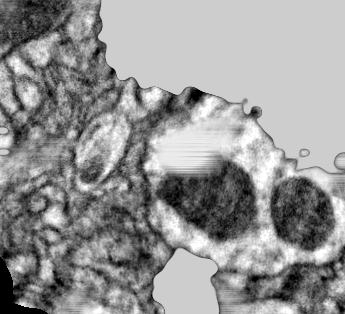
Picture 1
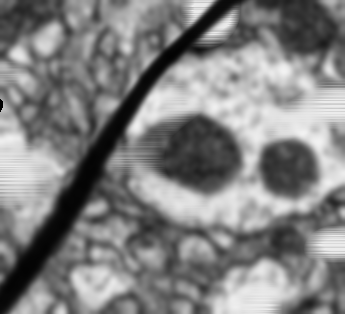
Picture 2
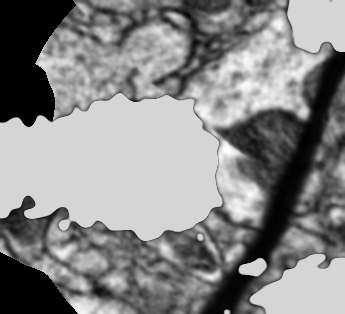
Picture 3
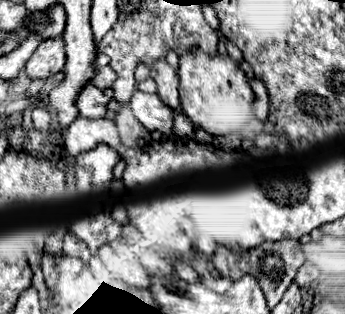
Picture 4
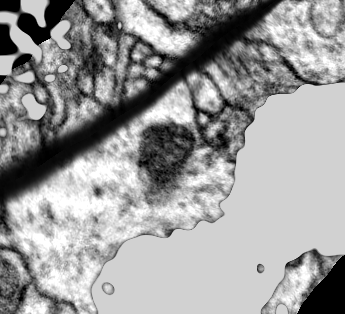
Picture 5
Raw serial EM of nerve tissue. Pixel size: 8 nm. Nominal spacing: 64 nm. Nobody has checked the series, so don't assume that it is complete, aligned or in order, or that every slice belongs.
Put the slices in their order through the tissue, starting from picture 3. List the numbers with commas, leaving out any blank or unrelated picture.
3, 1, 2, 4, 5

